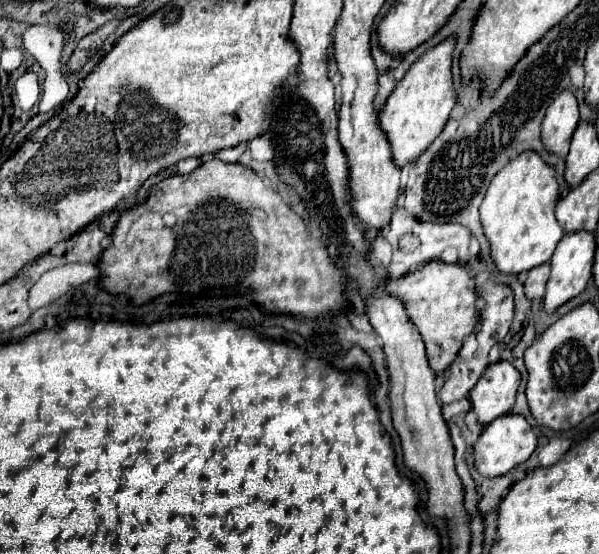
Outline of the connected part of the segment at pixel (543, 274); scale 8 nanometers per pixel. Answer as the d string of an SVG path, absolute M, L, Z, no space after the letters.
M543 264L539 268L533 268L529 274L525 274L525 296L529 300L535 300L535 298L543 298L545 294L545 284L549 280L549 264Z

